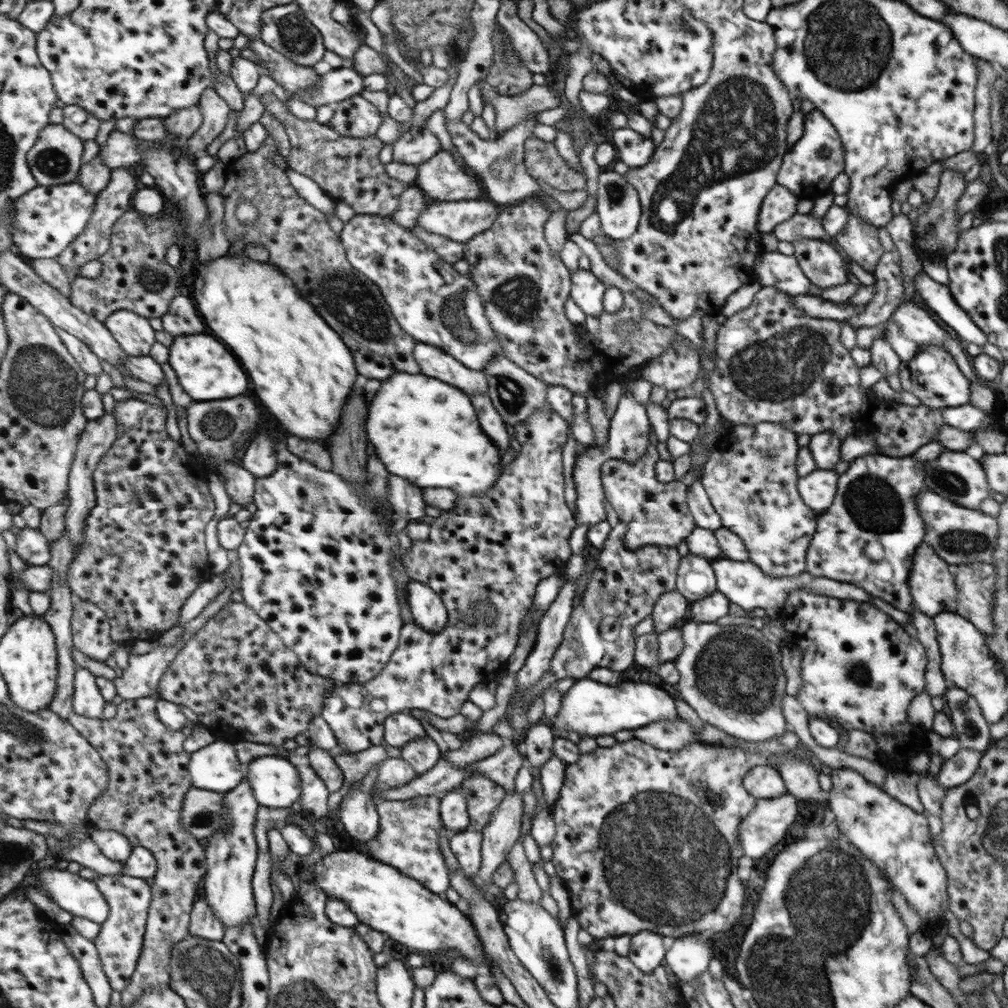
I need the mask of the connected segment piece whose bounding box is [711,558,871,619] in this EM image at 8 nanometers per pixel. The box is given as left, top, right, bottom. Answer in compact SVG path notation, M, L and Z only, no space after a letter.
M726 558L711 560L712 568L717 580L717 592L720 592L730 603L738 604L746 611L753 611L754 608L764 608L767 617L771 619L779 617L782 607L786 603L787 594L792 590L801 590L836 598L840 601L852 600L865 602L870 600L871 595L863 589L857 588L854 584L830 580L821 576L812 576L806 570L799 575L788 577L772 577L765 575L762 569L752 561L738 561Z

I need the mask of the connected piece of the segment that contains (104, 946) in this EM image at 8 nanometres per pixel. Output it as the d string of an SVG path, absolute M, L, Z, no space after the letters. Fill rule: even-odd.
M122 874L99 875L96 883L107 896L112 912L111 918L102 925L102 930L94 942L98 946L106 975L112 983L113 990L124 992L133 982L144 951L154 889L145 878Z

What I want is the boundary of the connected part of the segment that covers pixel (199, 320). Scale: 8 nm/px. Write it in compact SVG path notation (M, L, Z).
M178 294L172 301L172 310L162 318L164 328L175 337L202 334L206 330L206 320L202 314L196 314L197 305L193 296Z

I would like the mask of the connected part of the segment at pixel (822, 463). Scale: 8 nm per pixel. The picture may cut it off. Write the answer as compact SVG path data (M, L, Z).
M822 432L815 434L807 448L815 459L814 463L819 469L833 470L840 461L842 440L834 432Z

